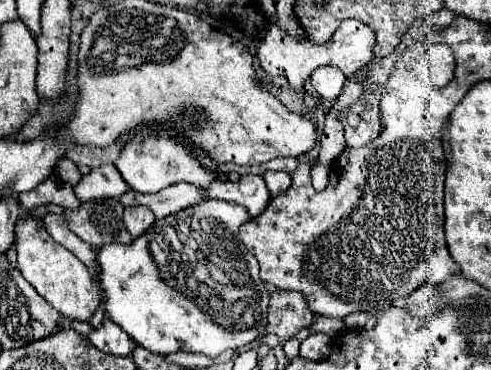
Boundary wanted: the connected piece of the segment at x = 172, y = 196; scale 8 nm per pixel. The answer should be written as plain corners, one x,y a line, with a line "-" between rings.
171,184
169,188
163,188
161,192
155,192
149,196
135,192
133,204
147,206
157,218
165,218
169,214
175,214
183,208
189,208
189,206
201,202
201,200
205,200
205,196
199,188
193,188
191,184

